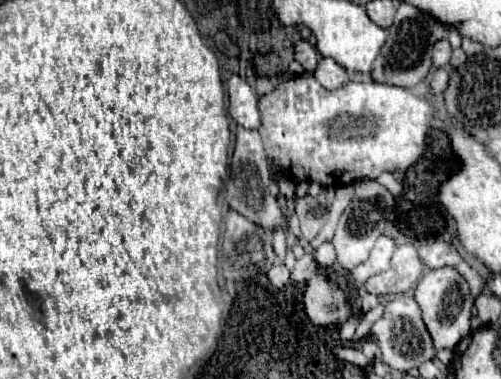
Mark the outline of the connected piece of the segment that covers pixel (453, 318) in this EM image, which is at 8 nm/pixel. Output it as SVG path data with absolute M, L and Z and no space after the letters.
M441 267L425 273L425 277L419 281L415 289L415 301L419 303L423 311L423 321L427 325L427 331L433 339L435 351L439 349L455 349L463 337L471 333L471 307L473 297L469 293L469 287L465 279L451 267Z

